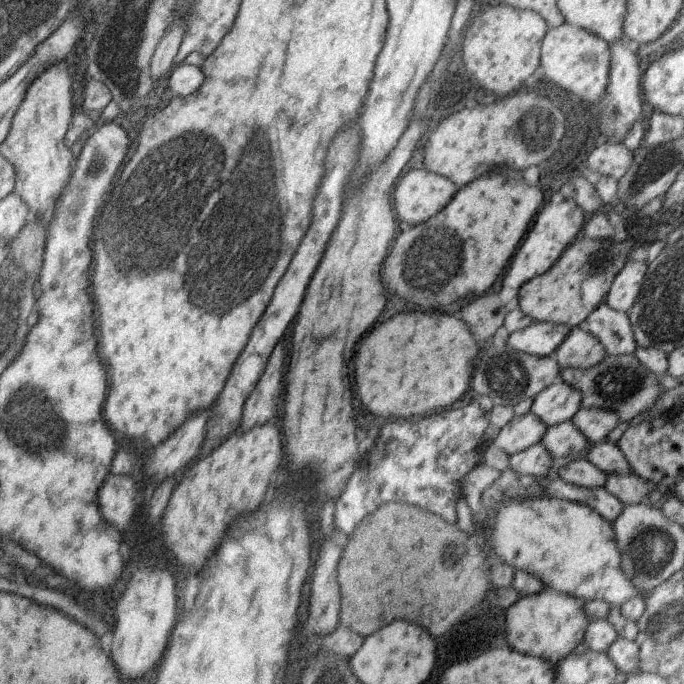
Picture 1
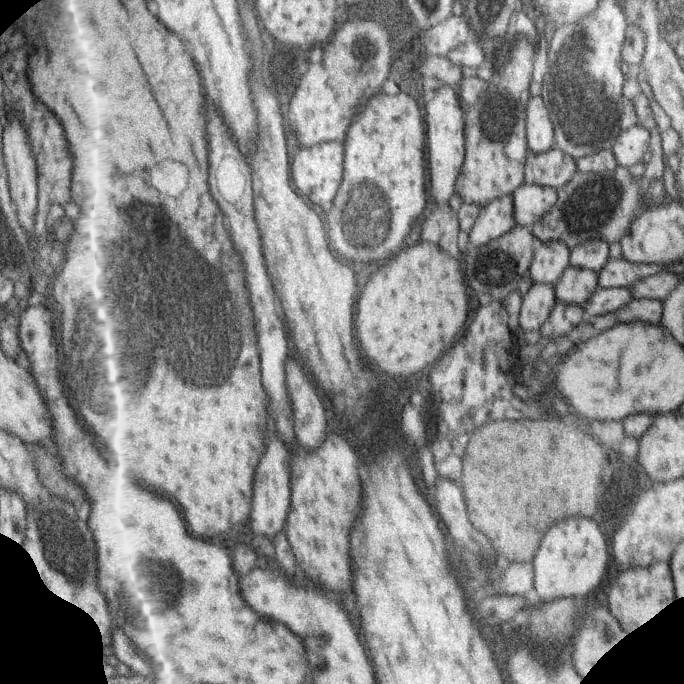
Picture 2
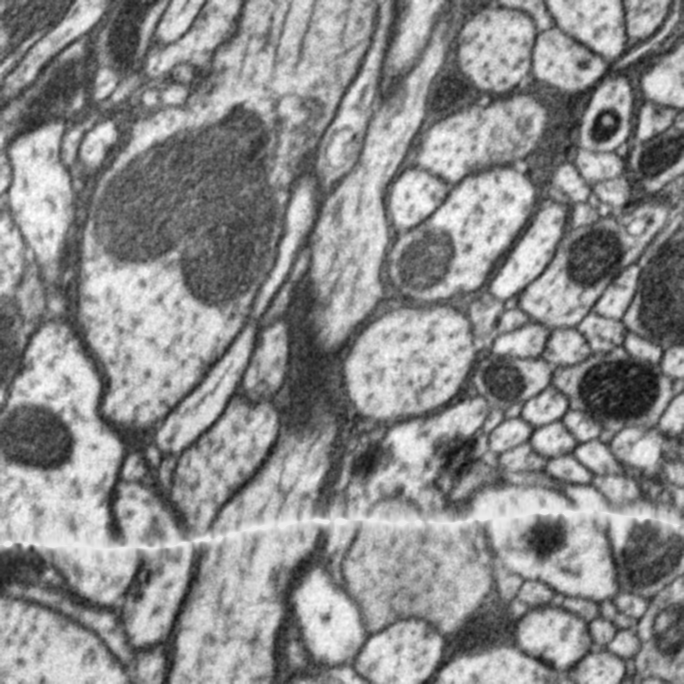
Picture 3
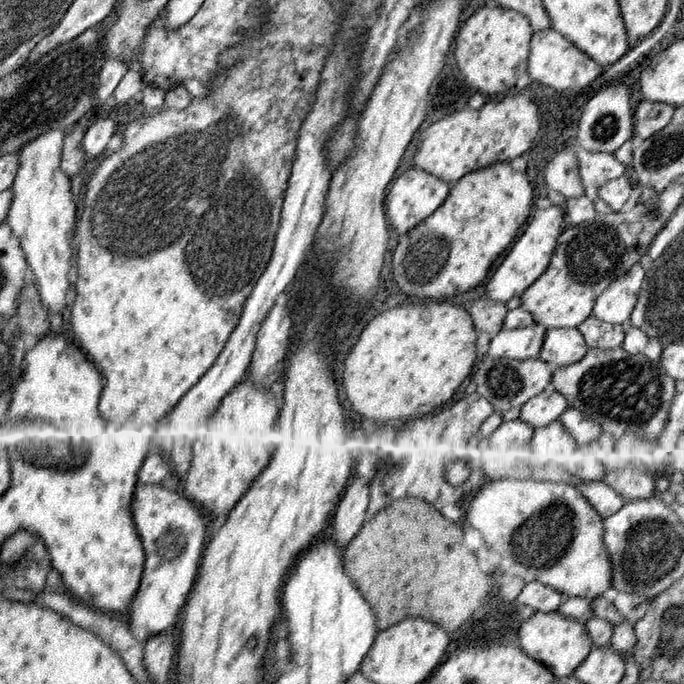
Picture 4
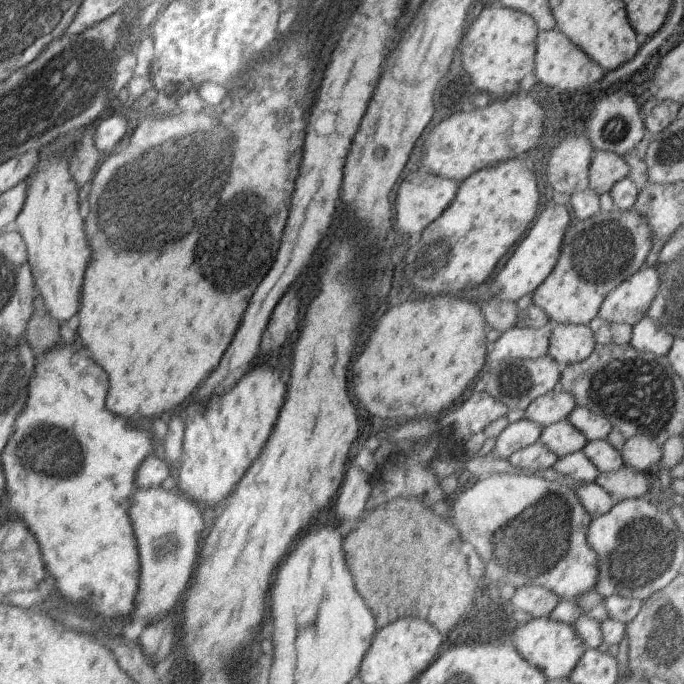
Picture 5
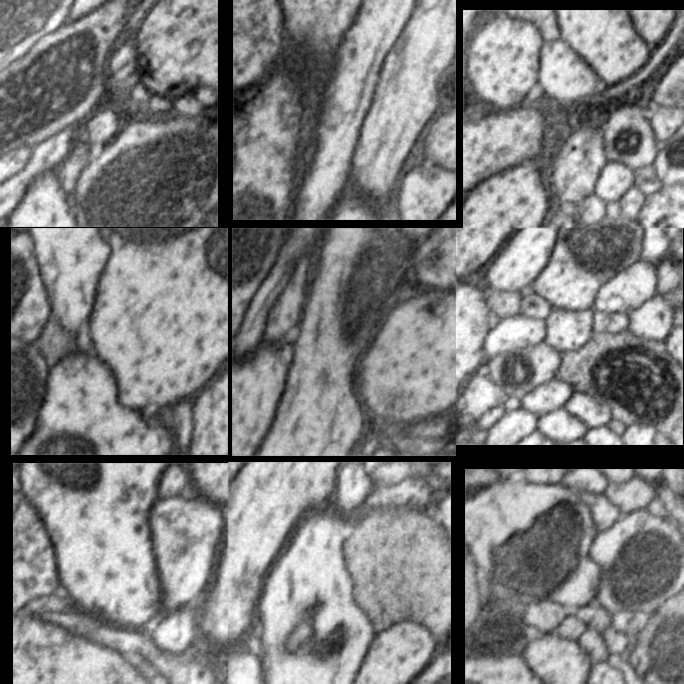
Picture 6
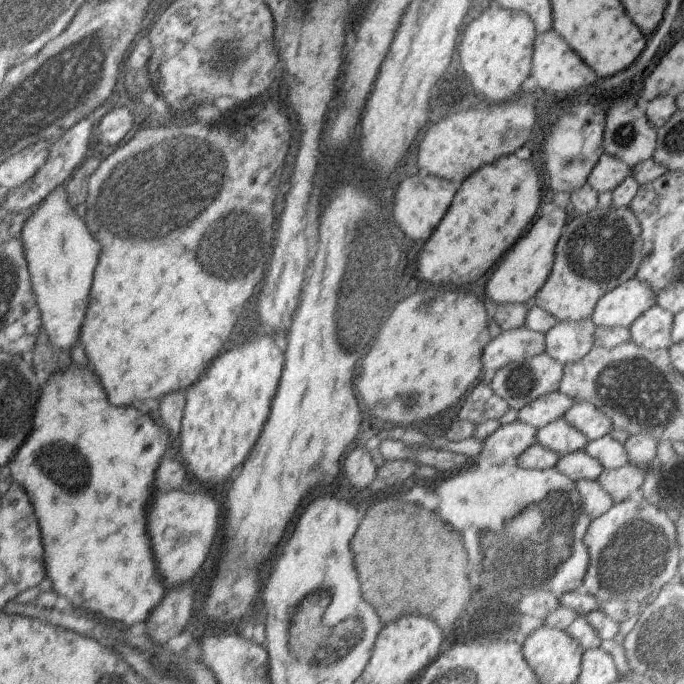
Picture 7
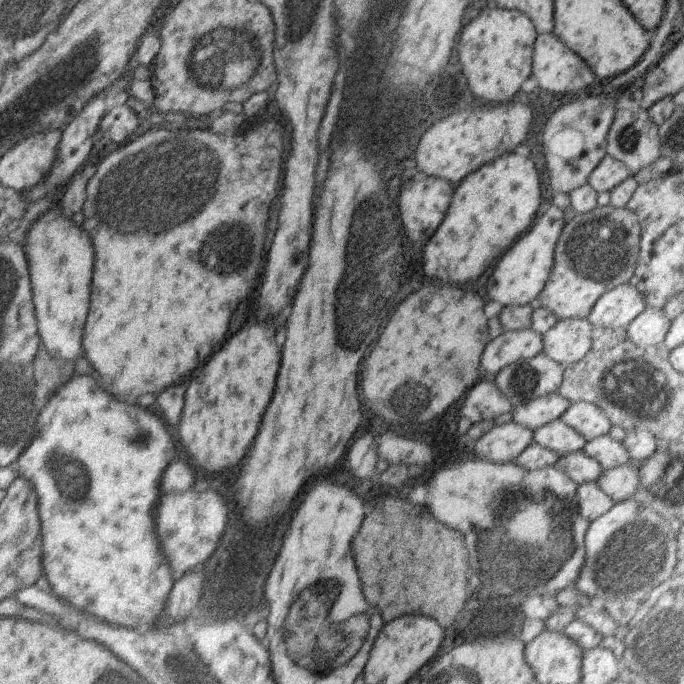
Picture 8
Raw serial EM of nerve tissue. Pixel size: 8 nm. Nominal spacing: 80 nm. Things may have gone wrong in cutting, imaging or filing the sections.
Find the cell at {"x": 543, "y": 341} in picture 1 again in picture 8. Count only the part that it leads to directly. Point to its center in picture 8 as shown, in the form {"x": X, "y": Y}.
{"x": 510, "y": 348}

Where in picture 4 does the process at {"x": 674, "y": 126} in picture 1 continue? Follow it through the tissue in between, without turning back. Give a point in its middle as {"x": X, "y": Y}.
{"x": 651, "y": 117}

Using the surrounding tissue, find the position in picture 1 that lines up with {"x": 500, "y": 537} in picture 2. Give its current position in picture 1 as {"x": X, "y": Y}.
{"x": 351, "y": 599}

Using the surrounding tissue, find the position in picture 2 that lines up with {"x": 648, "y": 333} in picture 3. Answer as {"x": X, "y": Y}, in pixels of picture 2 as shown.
{"x": 587, "y": 144}

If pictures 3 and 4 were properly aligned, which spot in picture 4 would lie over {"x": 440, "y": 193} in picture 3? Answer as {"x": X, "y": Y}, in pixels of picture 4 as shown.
{"x": 439, "y": 193}

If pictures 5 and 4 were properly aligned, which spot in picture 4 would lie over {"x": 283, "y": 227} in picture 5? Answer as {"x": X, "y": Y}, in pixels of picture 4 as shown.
{"x": 276, "y": 227}

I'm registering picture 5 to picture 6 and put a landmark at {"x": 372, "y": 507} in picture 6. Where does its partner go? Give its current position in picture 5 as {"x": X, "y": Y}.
{"x": 378, "y": 501}

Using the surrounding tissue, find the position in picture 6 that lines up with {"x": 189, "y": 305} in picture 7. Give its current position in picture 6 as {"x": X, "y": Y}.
{"x": 200, "y": 303}

